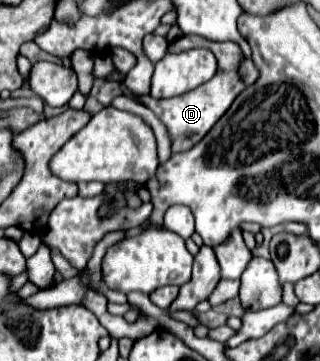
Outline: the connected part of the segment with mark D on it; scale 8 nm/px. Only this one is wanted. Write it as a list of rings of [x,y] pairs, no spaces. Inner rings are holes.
[[[180,36],[178,40],[170,42],[170,46],[168,46],[170,52],[182,52],[182,50],[190,50],[190,48],[212,50],[218,63],[216,76],[208,84],[202,84],[196,90],[190,90],[190,92],[174,96],[174,98],[162,98],[162,100],[152,98],[152,96],[140,98],[140,102],[144,106],[148,106],[168,128],[168,134],[172,140],[172,152],[186,152],[188,148],[196,146],[208,134],[208,130],[220,120],[220,116],[230,108],[234,98],[244,90],[244,82],[236,74],[238,62],[242,58],[242,50],[236,42],[212,42],[212,40],[204,40],[202,36]]]

